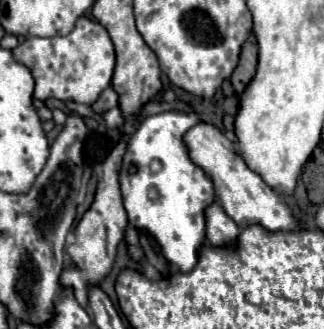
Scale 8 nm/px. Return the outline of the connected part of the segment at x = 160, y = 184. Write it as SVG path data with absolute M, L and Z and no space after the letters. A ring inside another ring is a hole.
M174 111L142 119L126 143L120 169L120 189L128 223L146 231L178 273L188 273L196 267L198 251L206 245L206 209L216 203L212 179L190 159L190 151L184 143L184 135L196 123L202 123L200 115ZM132 163L138 165L138 173L134 175L128 173L128 165Z

